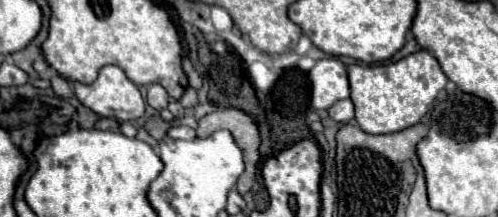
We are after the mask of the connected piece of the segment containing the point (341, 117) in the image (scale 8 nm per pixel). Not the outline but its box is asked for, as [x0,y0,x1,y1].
[328,98,354,124]

